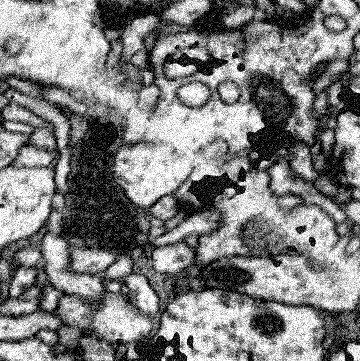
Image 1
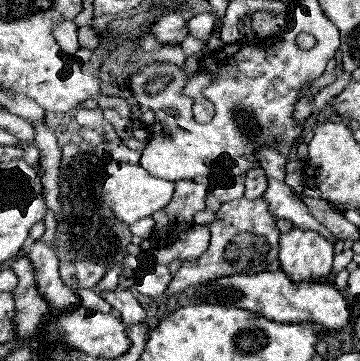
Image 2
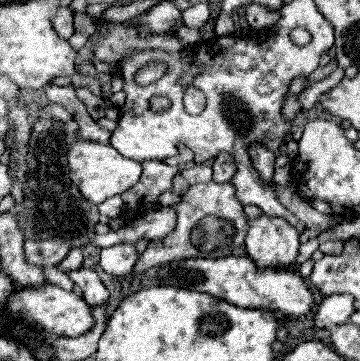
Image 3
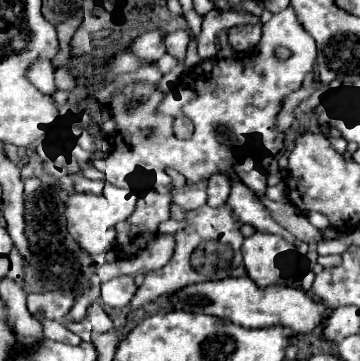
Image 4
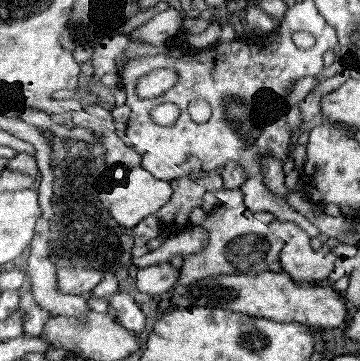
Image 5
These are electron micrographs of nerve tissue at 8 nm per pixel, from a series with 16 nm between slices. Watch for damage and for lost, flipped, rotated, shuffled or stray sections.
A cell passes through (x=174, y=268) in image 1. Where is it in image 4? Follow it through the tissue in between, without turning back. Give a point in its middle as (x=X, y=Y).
(x=118, y=292)

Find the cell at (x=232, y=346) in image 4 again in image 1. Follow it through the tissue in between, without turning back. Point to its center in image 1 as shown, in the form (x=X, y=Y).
(x=231, y=345)

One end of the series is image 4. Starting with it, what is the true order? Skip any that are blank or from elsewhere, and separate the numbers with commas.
4, 2, 3, 5, 1

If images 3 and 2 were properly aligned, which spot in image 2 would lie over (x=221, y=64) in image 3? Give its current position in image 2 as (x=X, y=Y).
(x=227, y=72)

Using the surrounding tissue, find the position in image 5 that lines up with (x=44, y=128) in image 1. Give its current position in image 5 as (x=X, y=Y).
(x=25, y=151)

